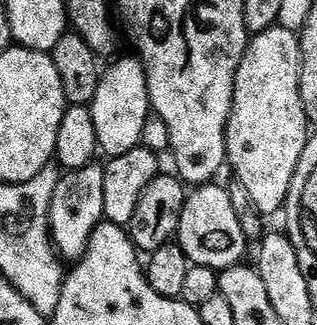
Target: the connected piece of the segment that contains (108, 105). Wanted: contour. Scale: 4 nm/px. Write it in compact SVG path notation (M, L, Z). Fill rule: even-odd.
M136 55L119 59L100 75L89 107L98 149L106 157L118 158L140 145L143 124L151 116L151 107L145 70Z

